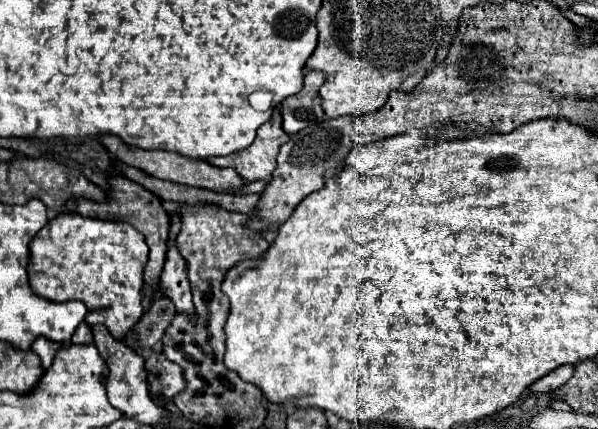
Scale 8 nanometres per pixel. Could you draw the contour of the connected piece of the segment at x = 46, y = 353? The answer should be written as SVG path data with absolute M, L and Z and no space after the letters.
M36 338L36 342L32 344L32 348L34 348L36 354L42 358L42 368L46 370L46 368L52 364L56 352L60 350L60 344L50 342L50 340L46 340L46 338Z

